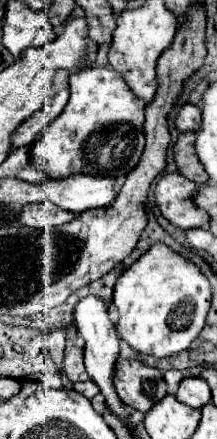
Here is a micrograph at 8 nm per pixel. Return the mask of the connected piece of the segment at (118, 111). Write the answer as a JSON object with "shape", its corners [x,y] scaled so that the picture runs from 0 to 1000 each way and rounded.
{"shape":[[[410,150],[382,164],[318,173],[318,232],[290,255],[198,292],[143,333],[143,374],[217,392],[226,405],[309,405],[327,396],[419,396],[475,405],[558,405],[585,401],[641,369],[668,337],[668,232],[631,223],[576,191],[567,173],[512,155]]]}

